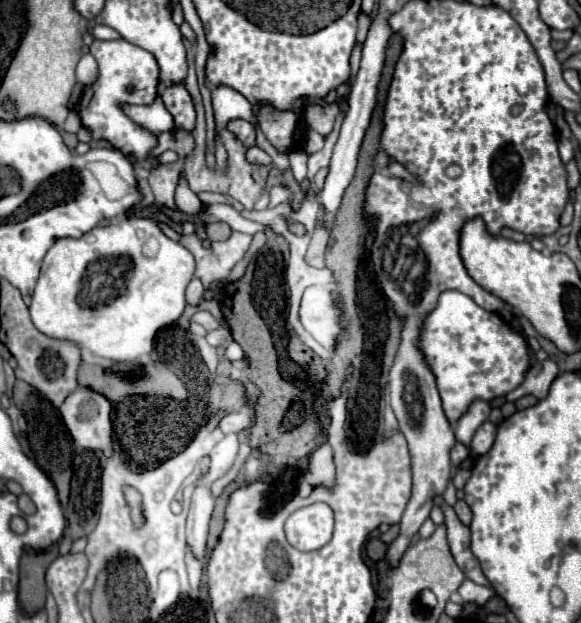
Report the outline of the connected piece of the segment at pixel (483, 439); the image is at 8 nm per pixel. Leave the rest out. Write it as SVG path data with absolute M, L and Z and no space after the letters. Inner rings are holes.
M485 421L485 423L477 429L477 433L475 433L475 437L473 437L473 443L471 443L473 455L479 457L479 455L487 453L487 451L491 449L493 441L495 441L495 435L497 435L497 425L491 423L491 421Z

